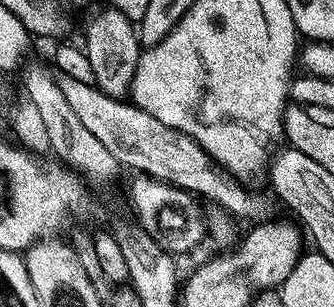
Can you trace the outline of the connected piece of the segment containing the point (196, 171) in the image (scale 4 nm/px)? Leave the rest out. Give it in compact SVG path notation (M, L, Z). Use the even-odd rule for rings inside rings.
M58 76L59 88L65 95L65 101L73 108L73 113L117 157L120 168L127 167L131 173L147 175L150 179L159 179L162 183L170 183L193 195L209 199L208 202L222 207L236 220L248 219L248 224L266 223L272 218L272 200L258 195L258 190L248 189L232 175L227 174L214 159L211 159L195 141L185 133L173 129L169 125L157 121L149 113L127 101L113 99L101 93L94 83L73 81L73 77Z

